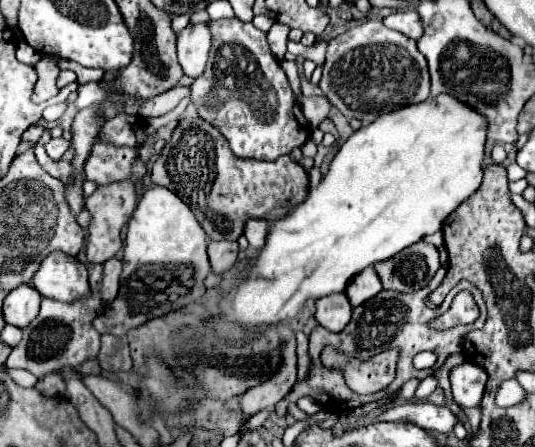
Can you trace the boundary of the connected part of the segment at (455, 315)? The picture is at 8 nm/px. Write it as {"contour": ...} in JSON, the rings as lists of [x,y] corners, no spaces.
{"contour":[[[466,291],[458,293],[452,301],[452,307],[440,315],[438,319],[434,319],[434,327],[442,329],[442,327],[454,327],[454,325],[468,325],[474,323],[480,315],[480,309],[474,301],[474,297]]]}

